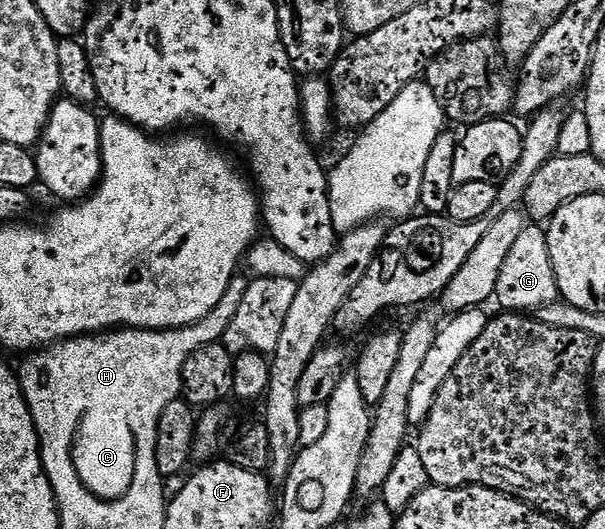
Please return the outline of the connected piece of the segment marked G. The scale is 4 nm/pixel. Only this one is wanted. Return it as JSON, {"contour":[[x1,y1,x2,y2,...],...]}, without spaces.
{"contour":[[540,224,525,225,522,236,518,236,518,241,511,246,506,256,506,264,502,264,502,272,498,272,494,302,504,312,538,312,559,298,558,280,550,260,548,231]]}

